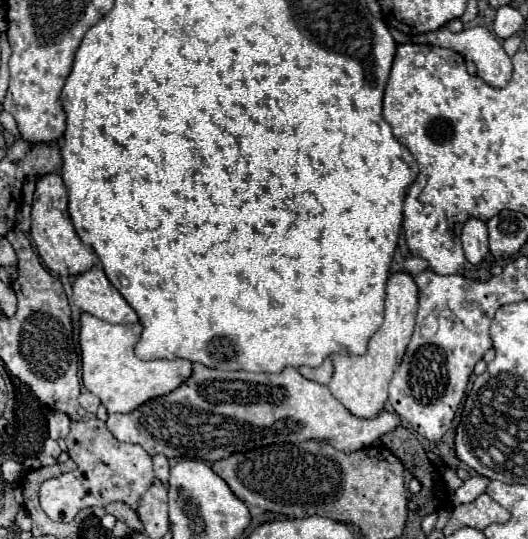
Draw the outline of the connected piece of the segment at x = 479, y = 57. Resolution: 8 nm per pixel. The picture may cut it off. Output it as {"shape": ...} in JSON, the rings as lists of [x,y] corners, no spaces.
{"shape":[[[444,26],[444,28],[434,30],[434,32],[418,34],[418,36],[414,36],[414,40],[416,40],[418,44],[432,44],[432,46],[456,50],[456,52],[462,54],[466,60],[472,60],[472,62],[476,64],[476,68],[478,68],[478,76],[480,76],[484,82],[488,82],[490,86],[494,86],[494,88],[502,88],[502,86],[508,82],[508,78],[512,76],[512,60],[510,60],[510,56],[504,52],[504,48],[502,48],[502,44],[498,42],[498,38],[496,38],[490,30],[486,30],[486,28],[482,28],[482,26],[470,28],[470,30],[462,30],[462,32],[458,32],[458,34],[450,32],[450,30]]]}

